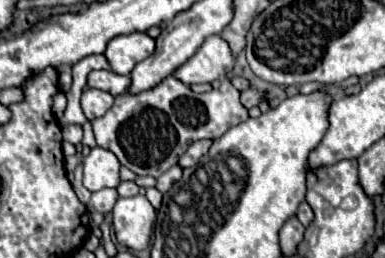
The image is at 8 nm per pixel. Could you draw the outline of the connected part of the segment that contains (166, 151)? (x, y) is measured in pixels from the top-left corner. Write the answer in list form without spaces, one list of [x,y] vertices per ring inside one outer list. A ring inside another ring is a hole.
[[[167,76],[163,84],[139,94],[121,94],[105,116],[93,120],[93,134],[99,148],[113,152],[121,166],[129,168],[137,176],[161,176],[165,170],[177,164],[179,156],[197,140],[217,140],[229,128],[245,122],[247,108],[239,100],[241,92],[229,82],[221,80],[221,88],[195,94],[189,86],[173,76]]]

